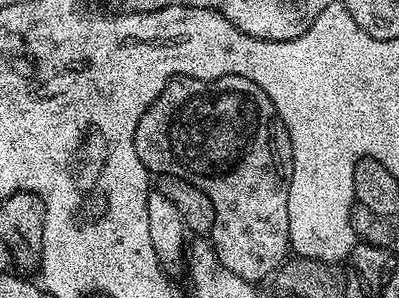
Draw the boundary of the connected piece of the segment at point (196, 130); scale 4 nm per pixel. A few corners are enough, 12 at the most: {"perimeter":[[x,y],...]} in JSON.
{"perimeter":[[174,78],[142,114],[149,173],[214,202],[238,278],[289,259],[292,143],[250,78]]}

